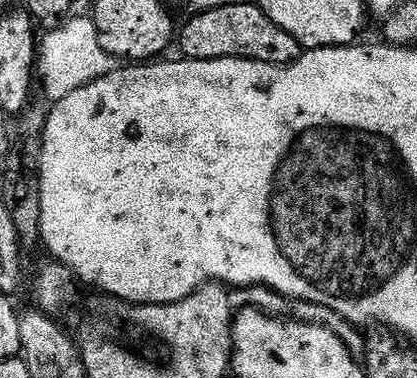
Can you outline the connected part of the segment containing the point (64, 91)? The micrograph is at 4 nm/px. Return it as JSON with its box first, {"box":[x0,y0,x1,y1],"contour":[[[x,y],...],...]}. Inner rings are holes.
{"box":[35,18,111,101],"contour":[[[92,18],[69,19],[62,27],[40,36],[35,51],[35,71],[39,76],[39,87],[52,101],[67,97],[75,89],[87,86],[94,78],[101,78],[111,70],[111,56],[103,49],[101,35]]]}

